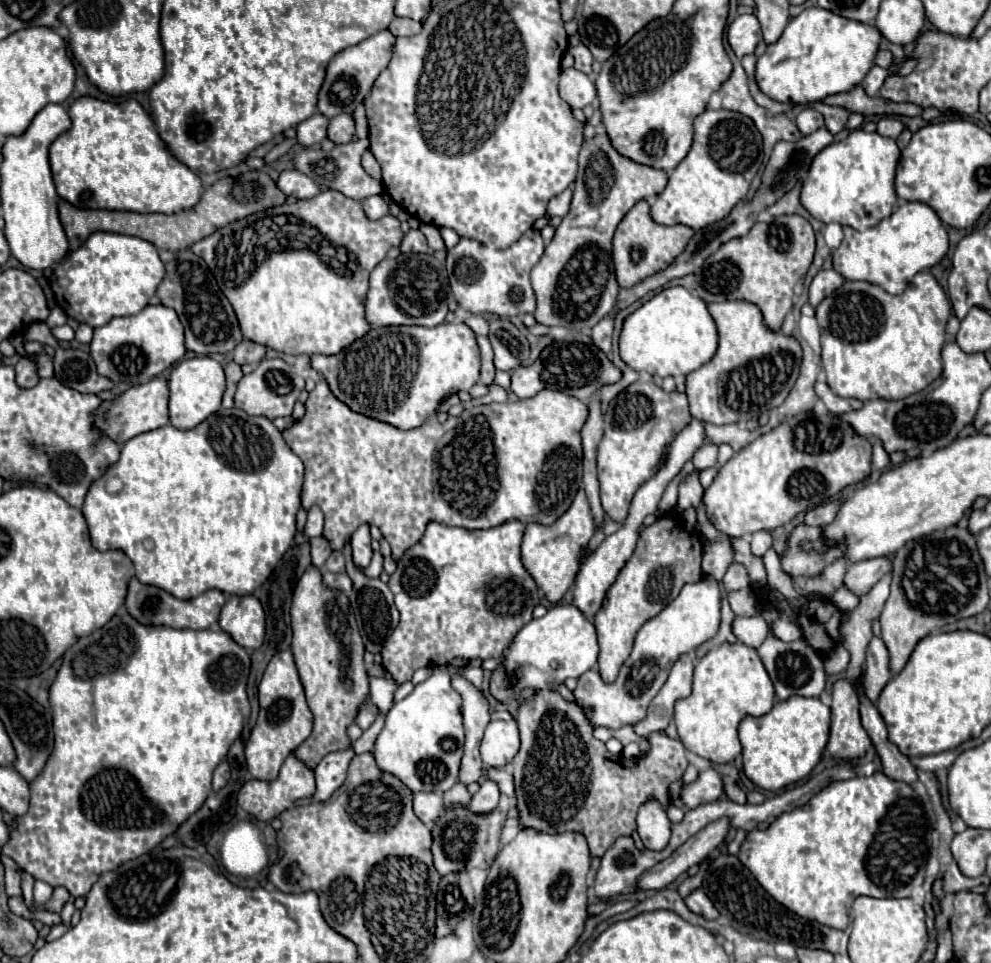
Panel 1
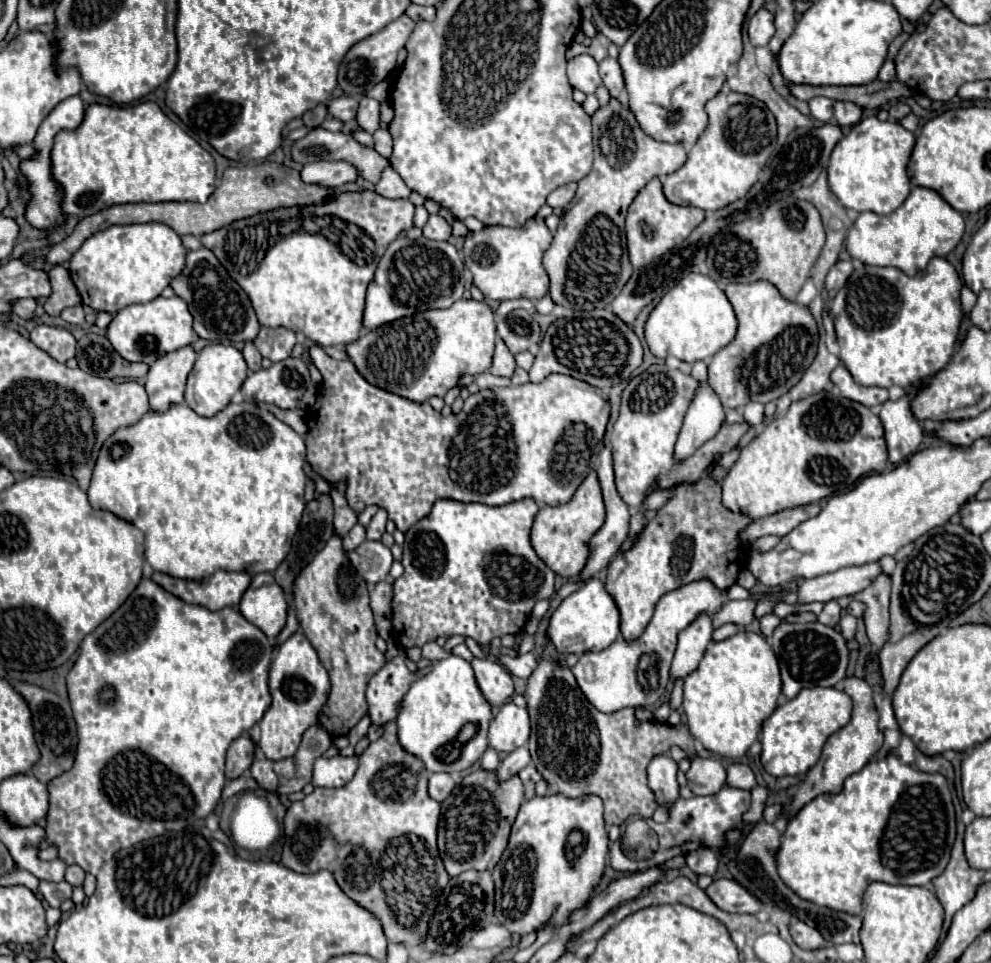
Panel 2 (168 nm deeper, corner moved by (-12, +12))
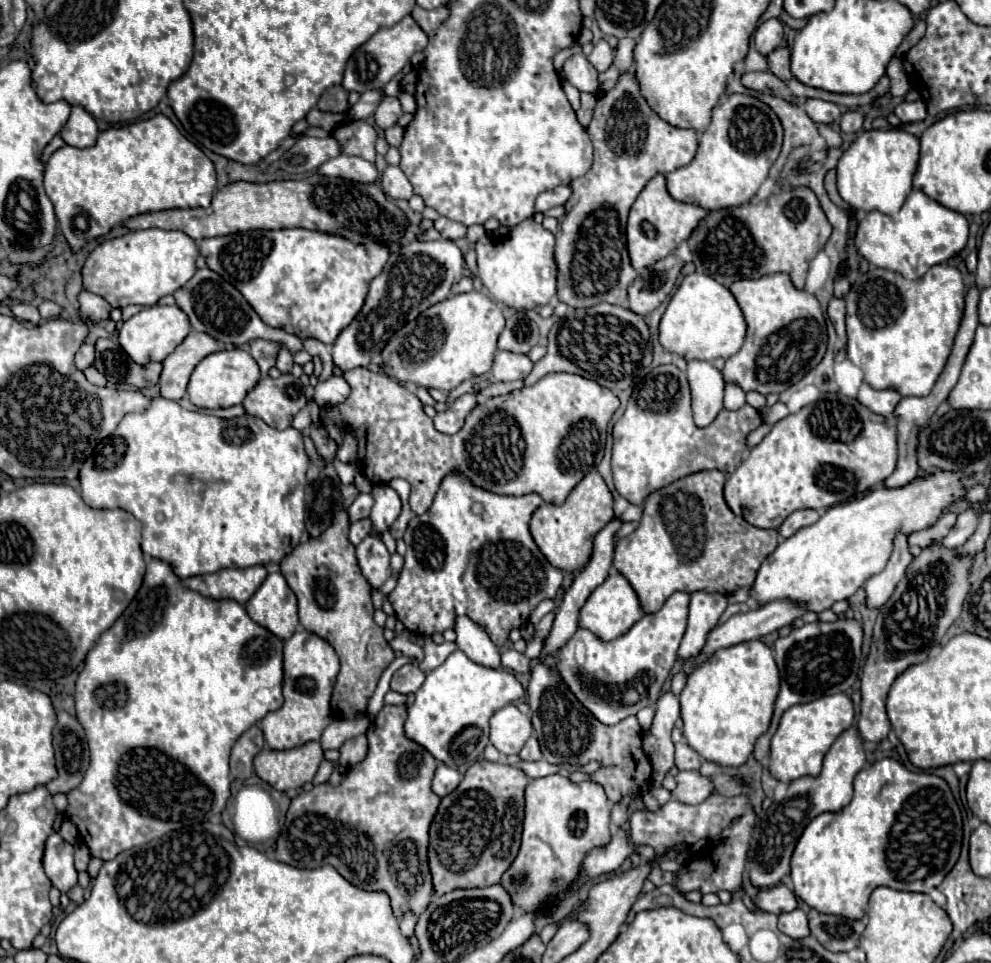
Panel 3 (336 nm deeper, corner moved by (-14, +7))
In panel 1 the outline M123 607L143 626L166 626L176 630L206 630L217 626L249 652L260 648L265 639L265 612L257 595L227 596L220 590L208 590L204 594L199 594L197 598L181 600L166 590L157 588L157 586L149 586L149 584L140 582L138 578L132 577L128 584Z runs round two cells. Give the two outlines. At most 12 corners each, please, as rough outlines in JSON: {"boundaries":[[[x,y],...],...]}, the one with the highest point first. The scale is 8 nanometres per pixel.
{"boundaries":[[[130,579],[126,612],[143,626],[216,628],[227,595],[181,600]],[[257,595],[231,596],[217,628],[246,651],[265,639]]]}

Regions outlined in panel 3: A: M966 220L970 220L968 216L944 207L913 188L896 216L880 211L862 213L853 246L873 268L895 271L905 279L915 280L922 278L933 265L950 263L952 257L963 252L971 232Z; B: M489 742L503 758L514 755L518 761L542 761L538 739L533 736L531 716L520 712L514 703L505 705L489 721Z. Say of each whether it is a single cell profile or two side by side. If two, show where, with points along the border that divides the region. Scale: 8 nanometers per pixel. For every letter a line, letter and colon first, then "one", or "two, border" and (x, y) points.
A: one
B: two, border (532, 736), (521, 747), (517, 757)

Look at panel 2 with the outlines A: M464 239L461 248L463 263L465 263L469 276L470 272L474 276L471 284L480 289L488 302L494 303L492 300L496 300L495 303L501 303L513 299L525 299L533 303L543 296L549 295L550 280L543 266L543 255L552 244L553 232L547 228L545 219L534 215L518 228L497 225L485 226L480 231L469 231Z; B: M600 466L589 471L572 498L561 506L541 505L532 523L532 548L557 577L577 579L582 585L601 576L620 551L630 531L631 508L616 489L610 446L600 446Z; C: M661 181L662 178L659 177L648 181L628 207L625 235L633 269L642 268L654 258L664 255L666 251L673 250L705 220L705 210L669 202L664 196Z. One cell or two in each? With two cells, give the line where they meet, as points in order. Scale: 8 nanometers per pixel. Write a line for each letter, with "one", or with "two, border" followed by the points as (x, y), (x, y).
A: one
B: two, border (594, 469), (602, 494), (605, 515), (603, 523), (589, 540), (588, 557), (576, 577)
C: one

